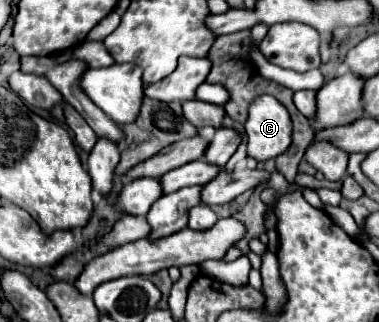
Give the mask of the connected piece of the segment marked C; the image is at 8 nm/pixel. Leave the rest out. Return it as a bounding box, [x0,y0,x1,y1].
[243,96,291,162]

